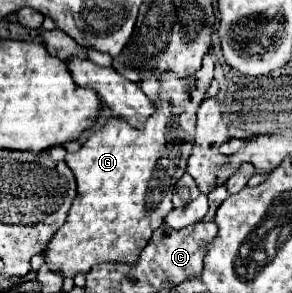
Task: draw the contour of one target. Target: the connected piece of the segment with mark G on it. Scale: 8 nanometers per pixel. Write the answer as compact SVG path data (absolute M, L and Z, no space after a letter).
M207 55L201 71L191 79L163 73L157 99L151 99L155 111L147 117L141 131L129 127L125 119L109 117L77 153L65 157L77 179L77 197L65 225L45 249L45 261L51 271L75 277L105 261L135 263L151 233L173 209L171 197L193 151L195 117L213 81L213 65L215 59Z

